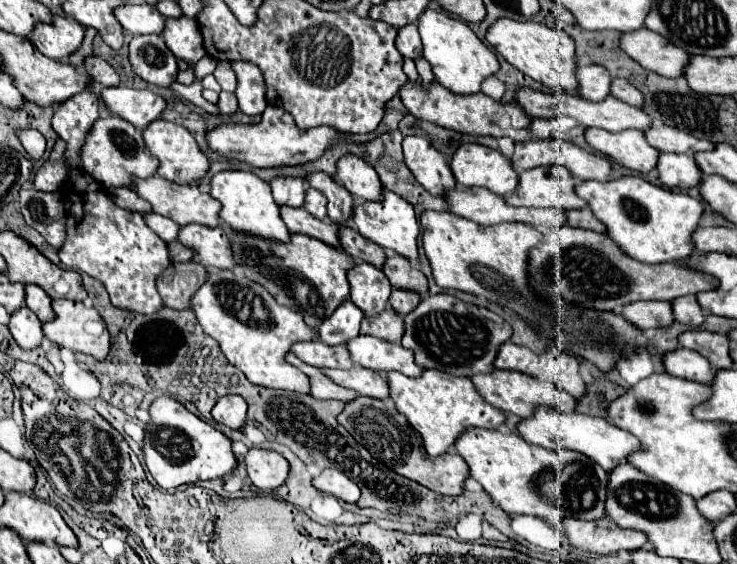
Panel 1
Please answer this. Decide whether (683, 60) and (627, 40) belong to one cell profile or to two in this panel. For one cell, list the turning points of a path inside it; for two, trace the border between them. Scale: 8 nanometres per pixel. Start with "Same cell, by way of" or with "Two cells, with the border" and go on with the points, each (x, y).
Same cell, by way of (664, 62)

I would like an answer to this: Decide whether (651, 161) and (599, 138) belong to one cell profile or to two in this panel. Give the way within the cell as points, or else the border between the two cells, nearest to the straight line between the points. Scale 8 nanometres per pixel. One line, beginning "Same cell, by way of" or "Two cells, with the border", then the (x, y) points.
Same cell, by way of (623, 155)

